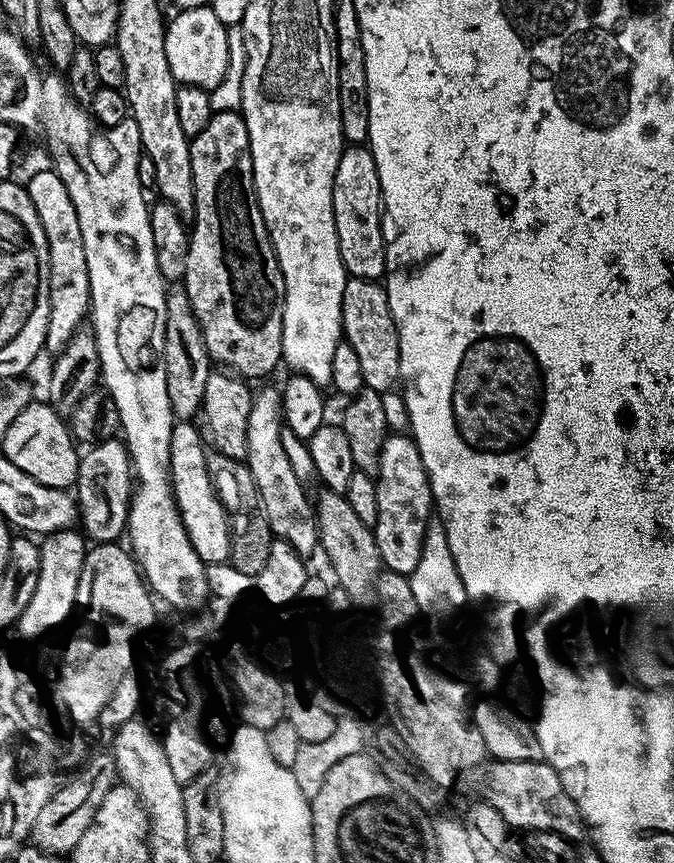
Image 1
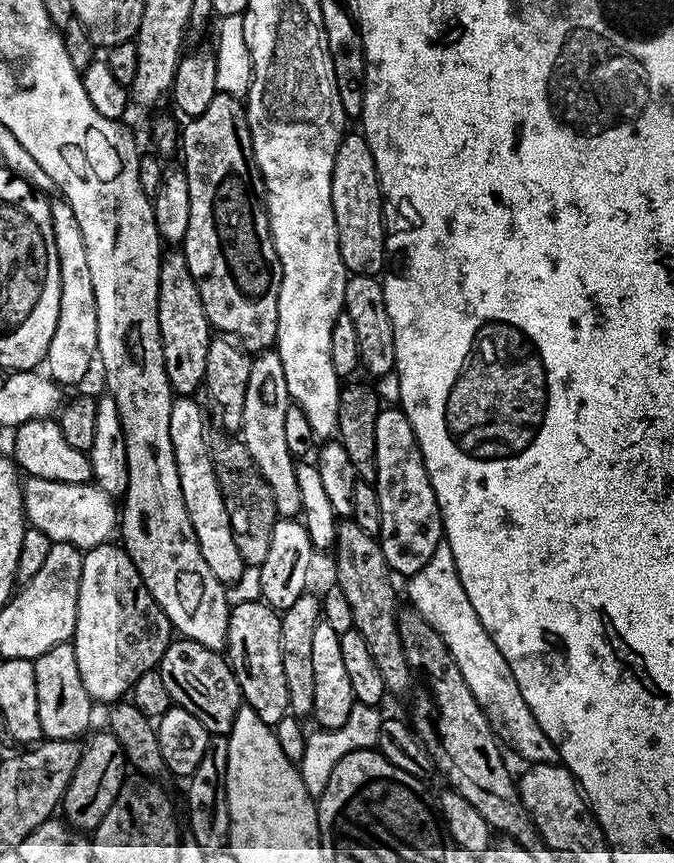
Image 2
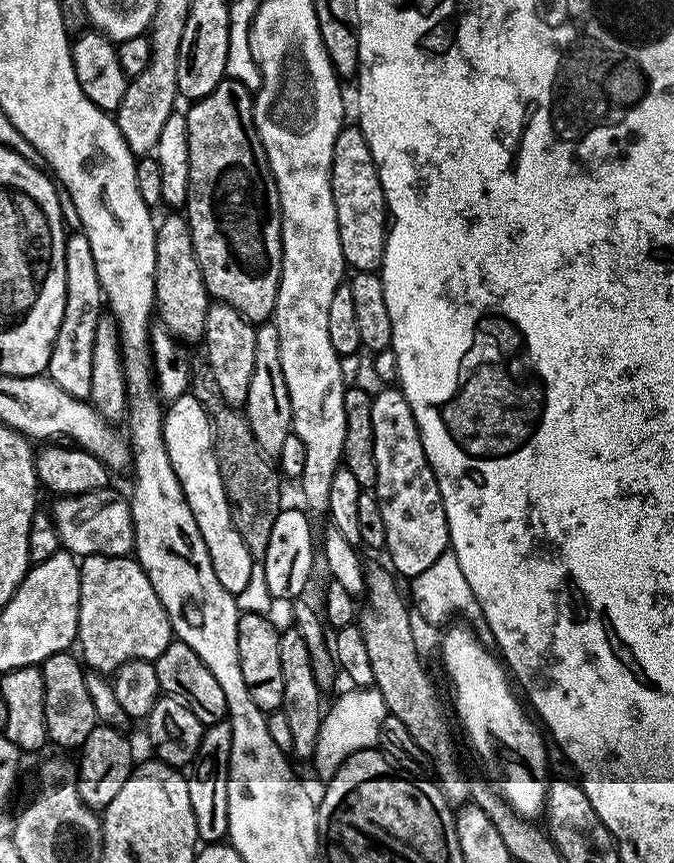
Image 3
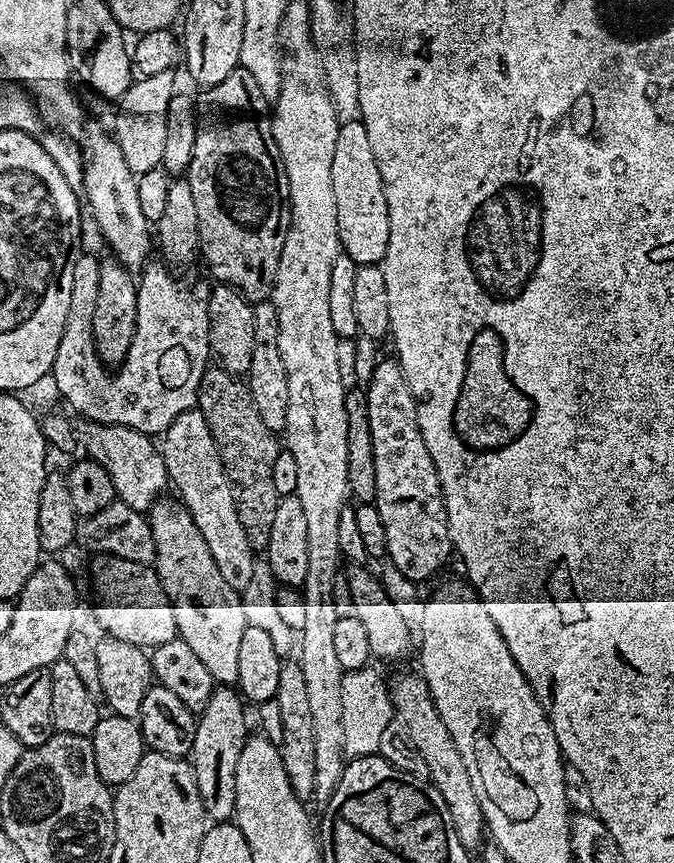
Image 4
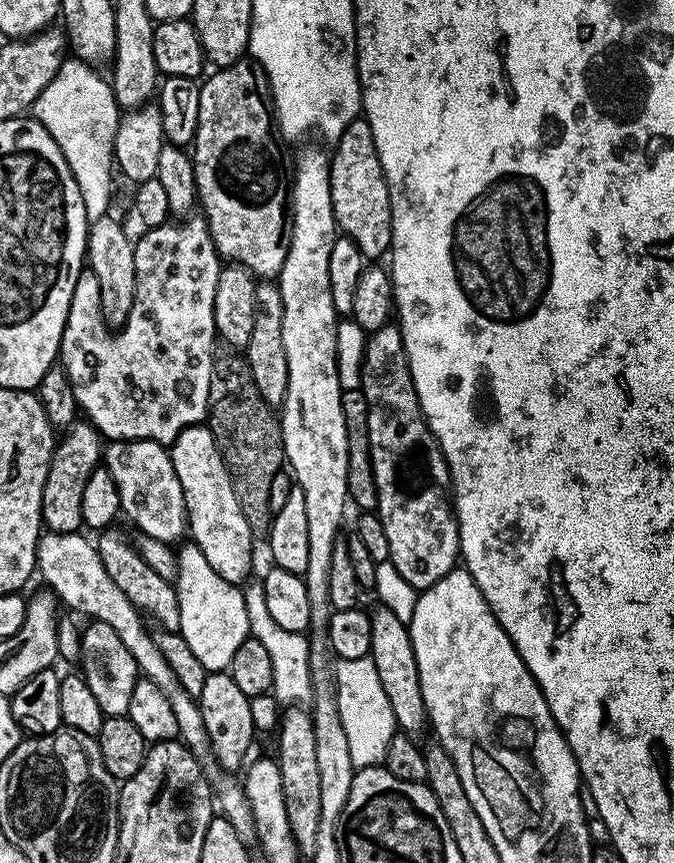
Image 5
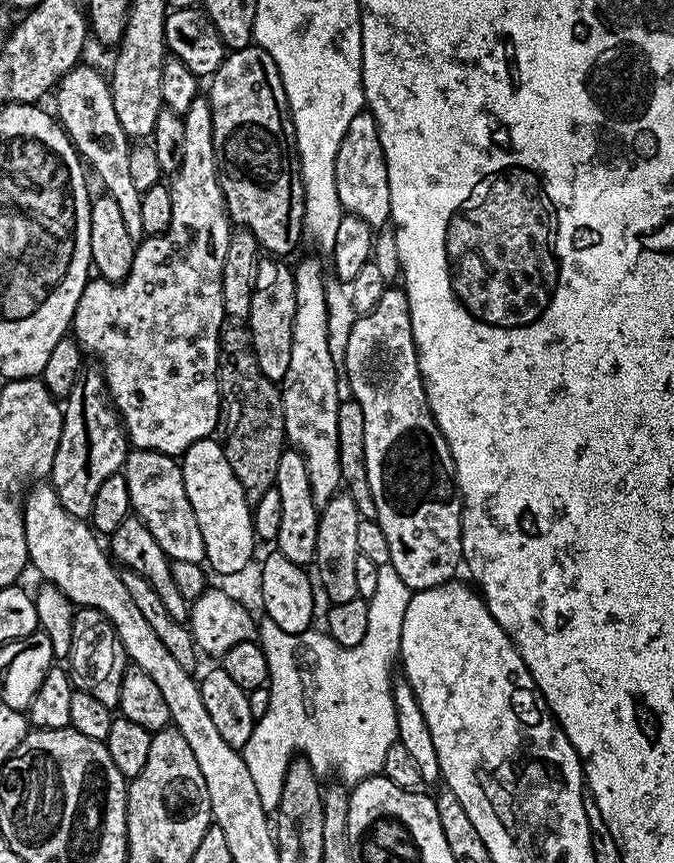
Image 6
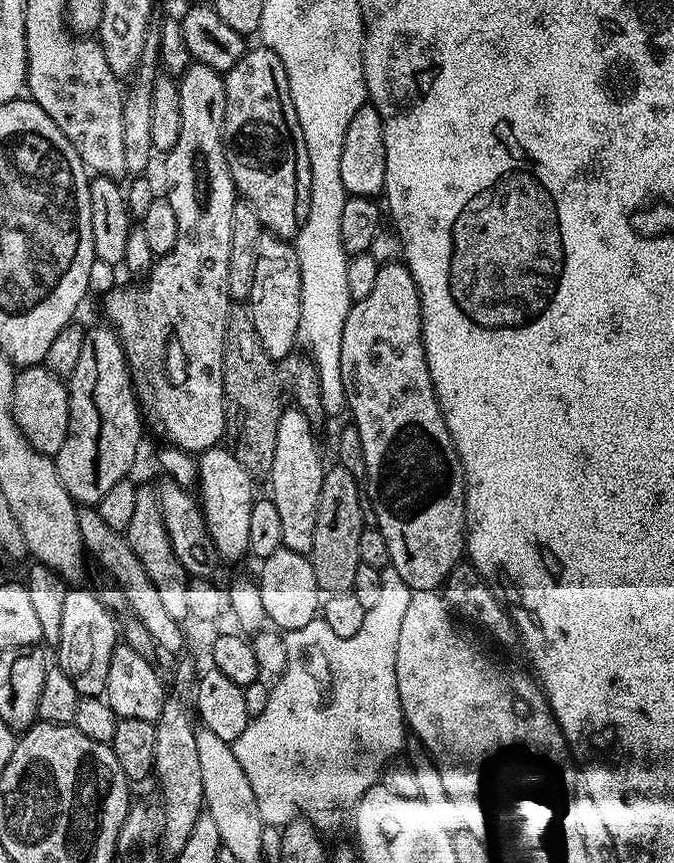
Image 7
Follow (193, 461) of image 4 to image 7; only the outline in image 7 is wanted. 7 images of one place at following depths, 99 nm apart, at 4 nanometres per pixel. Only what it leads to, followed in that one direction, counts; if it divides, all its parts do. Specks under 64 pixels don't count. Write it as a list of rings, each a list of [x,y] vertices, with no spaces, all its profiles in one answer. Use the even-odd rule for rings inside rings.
[[[224,446],[207,448],[199,453],[200,478],[198,481],[198,503],[204,521],[210,530],[210,538],[216,547],[217,557],[236,560],[248,552],[250,538],[250,510],[254,503],[252,484],[254,477],[238,462],[231,450]]]

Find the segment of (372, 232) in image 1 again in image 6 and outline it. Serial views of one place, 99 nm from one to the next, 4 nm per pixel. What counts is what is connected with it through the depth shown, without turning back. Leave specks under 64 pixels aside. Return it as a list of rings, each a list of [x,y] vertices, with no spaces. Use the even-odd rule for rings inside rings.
[[[362,110],[354,114],[342,146],[338,146],[338,158],[334,162],[334,178],[338,185],[338,202],[349,216],[362,218],[373,230],[379,230],[392,219],[390,210],[390,182],[382,150],[382,138],[378,134],[378,122],[371,112]]]

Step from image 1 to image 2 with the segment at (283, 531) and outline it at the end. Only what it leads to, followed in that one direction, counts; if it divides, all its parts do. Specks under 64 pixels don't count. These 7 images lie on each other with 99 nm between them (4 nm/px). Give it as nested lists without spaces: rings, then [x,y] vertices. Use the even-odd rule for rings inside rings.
[[[275,350],[259,353],[252,362],[250,382],[246,382],[246,406],[242,406],[242,426],[238,435],[243,440],[246,450],[250,450],[250,458],[254,458],[262,478],[266,478],[270,490],[276,496],[277,513],[284,518],[296,518],[301,515],[300,491],[296,477],[297,461],[293,457],[290,446],[286,446],[286,410],[289,406],[290,397],[286,386],[286,370],[282,370],[280,353]]]

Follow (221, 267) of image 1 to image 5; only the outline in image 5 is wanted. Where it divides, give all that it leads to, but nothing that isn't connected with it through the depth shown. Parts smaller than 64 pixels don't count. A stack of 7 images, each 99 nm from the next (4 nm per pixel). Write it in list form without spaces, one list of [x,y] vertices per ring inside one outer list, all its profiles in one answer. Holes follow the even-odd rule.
[[[241,58],[235,60],[230,66],[216,68],[213,76],[208,81],[200,84],[200,97],[198,98],[198,130],[196,138],[190,145],[190,155],[194,166],[194,178],[196,179],[196,195],[198,204],[202,210],[202,216],[207,221],[210,238],[216,247],[217,254],[225,261],[246,266],[257,278],[279,277],[282,266],[286,262],[286,254],[290,250],[290,238],[292,237],[292,172],[290,160],[284,157],[282,137],[276,127],[276,117],[272,107],[272,91],[268,85],[268,79],[264,68],[257,60]]]

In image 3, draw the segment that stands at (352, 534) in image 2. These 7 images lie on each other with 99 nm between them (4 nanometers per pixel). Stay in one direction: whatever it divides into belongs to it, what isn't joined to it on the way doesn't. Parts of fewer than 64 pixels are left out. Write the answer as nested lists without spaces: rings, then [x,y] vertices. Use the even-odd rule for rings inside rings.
[[[387,567],[367,569],[364,572],[364,590],[362,607],[358,612],[358,627],[362,630],[362,639],[366,642],[366,654],[370,658],[370,667],[374,670],[374,687],[382,694],[388,707],[388,715],[398,718],[406,730],[410,730],[410,738],[418,742],[422,754],[428,756],[431,771],[436,771],[435,779],[444,792],[448,803],[453,806],[467,805],[470,800],[470,784],[464,781],[464,772],[456,761],[456,744],[452,741],[452,732],[444,712],[440,709],[440,696],[436,693],[436,684],[432,681],[424,664],[420,661],[420,652],[416,649],[416,632],[412,629],[413,613],[405,593],[396,589],[397,577]]]

